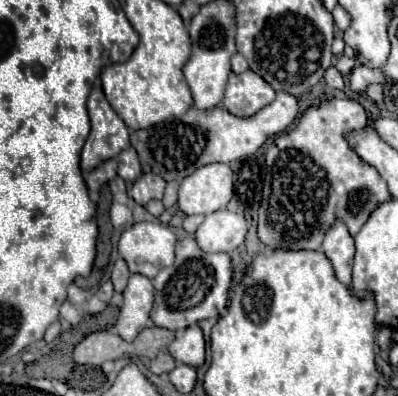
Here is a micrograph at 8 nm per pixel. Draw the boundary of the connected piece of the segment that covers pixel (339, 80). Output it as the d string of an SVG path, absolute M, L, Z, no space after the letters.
M328 68L328 72L326 72L326 84L330 88L334 88L334 90L342 90L344 88L344 78L342 78L342 74L336 68Z

